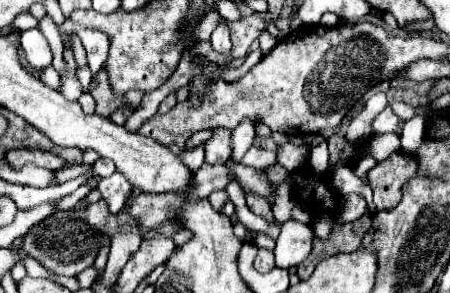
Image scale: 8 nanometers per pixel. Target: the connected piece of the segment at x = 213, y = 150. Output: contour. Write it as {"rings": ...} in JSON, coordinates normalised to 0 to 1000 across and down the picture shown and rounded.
{"rings":[[[473,440],[469,468],[456,481],[456,549],[500,556],[513,529],[513,440]]]}

